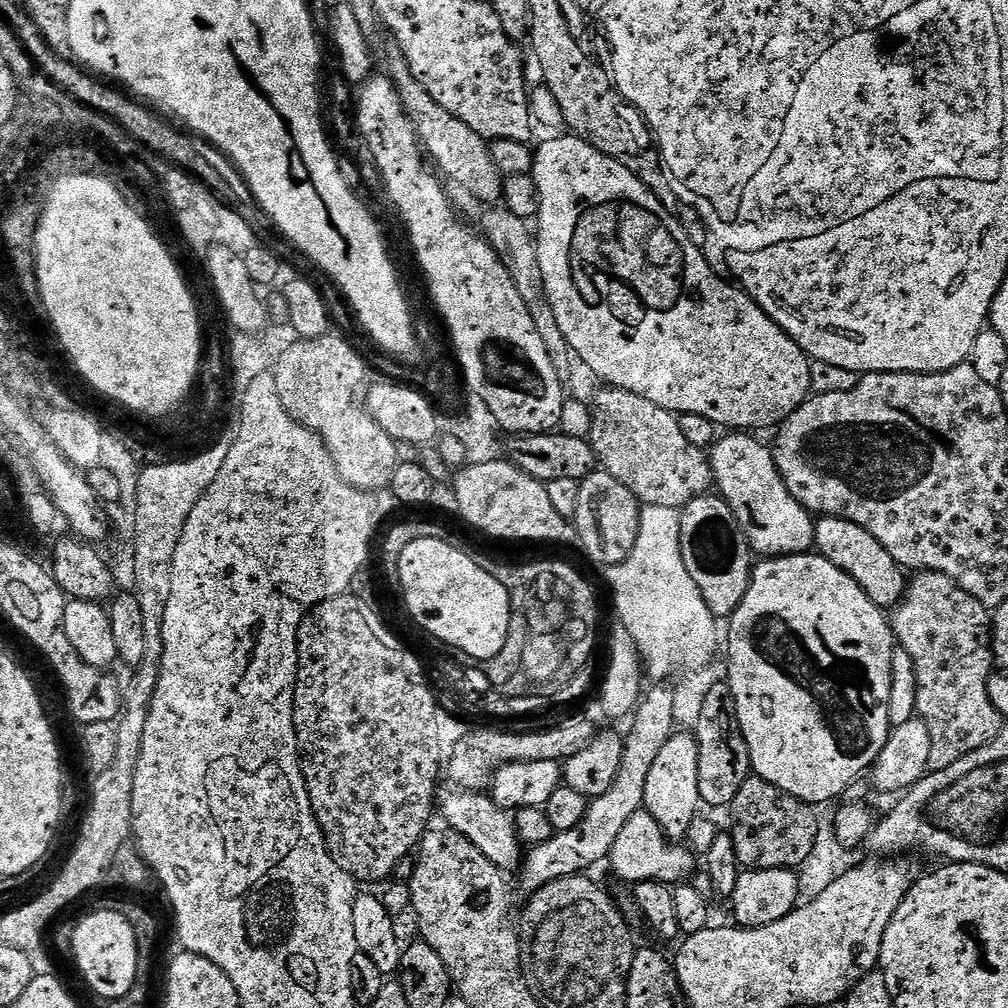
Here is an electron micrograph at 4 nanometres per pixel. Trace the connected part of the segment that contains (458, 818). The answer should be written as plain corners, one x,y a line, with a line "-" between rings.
467,790
441,791
438,796
438,812
444,815
444,820
451,831
462,834
486,858
501,870
519,869
522,863
522,841
516,835
516,826
513,817
505,809
500,808
493,802
491,795

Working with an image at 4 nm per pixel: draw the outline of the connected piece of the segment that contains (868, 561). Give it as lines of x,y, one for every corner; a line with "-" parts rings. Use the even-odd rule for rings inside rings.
820,516
816,520
814,548
819,555
834,562
834,566
838,566
838,570
842,570
847,576
854,578
854,582
858,582
861,590
881,610
892,610
899,604
906,587
905,569
901,568
898,562
894,562
894,558
890,558
886,546
882,546
882,542
878,542
878,538
874,538
874,534
870,534
870,530
862,530
862,526
837,516

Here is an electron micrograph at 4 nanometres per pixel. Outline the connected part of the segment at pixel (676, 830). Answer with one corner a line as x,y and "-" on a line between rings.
680,730
661,749
650,775
646,778
644,795
645,811
660,824
664,835
671,841
685,839
691,820
698,815
702,804
698,790
698,766
700,765
700,748
693,733

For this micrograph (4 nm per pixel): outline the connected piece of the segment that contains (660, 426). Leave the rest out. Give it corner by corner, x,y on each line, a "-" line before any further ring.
611,386
601,389
601,392
590,400
591,428
587,439
599,467
618,478
618,482
622,482
626,490
634,493
641,505
653,504
679,510
694,498
705,495
713,487
709,453
698,446
690,446
690,441
682,434
679,419
673,413
662,410
662,406
654,406
654,402
646,402
646,398
638,398
638,394
630,390

